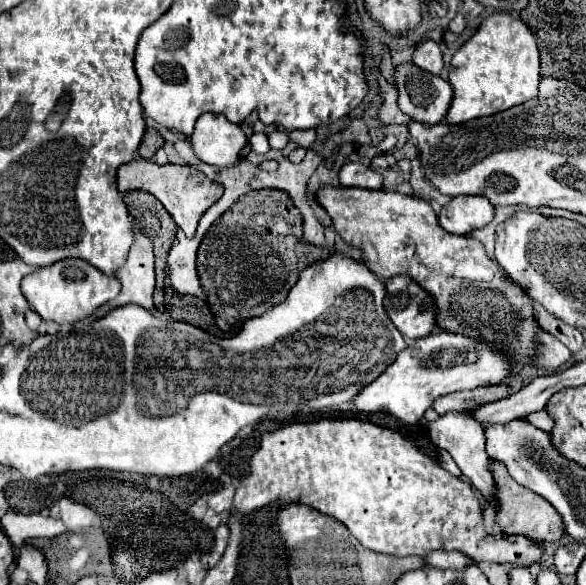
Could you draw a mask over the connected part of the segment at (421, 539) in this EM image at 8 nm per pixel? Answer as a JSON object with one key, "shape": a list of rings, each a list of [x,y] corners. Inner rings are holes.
{"shape":[[[322,418],[318,422],[288,424],[262,436],[262,444],[250,460],[250,474],[236,490],[234,508],[240,514],[250,514],[274,500],[302,502],[334,516],[362,546],[392,556],[426,556],[434,550],[458,550],[472,556],[476,562],[486,560],[532,566],[540,562],[544,552],[540,544],[532,544],[524,536],[502,538],[488,534],[484,528],[482,506],[466,482],[448,474],[396,430],[356,418]]]}

